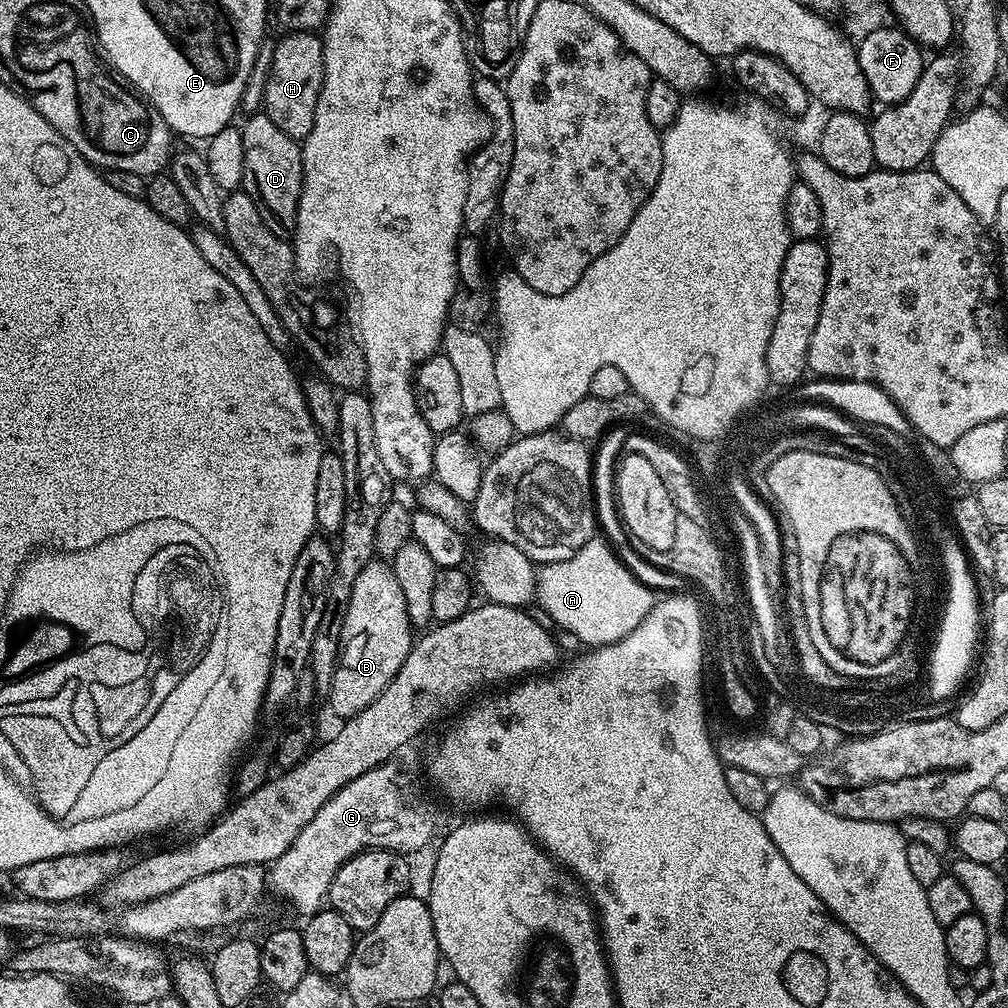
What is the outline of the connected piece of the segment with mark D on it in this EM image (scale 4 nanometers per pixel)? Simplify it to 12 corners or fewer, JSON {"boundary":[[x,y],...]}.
{"boundary":[[266,115],[240,128],[242,190],[271,232],[295,237],[301,145]]}

